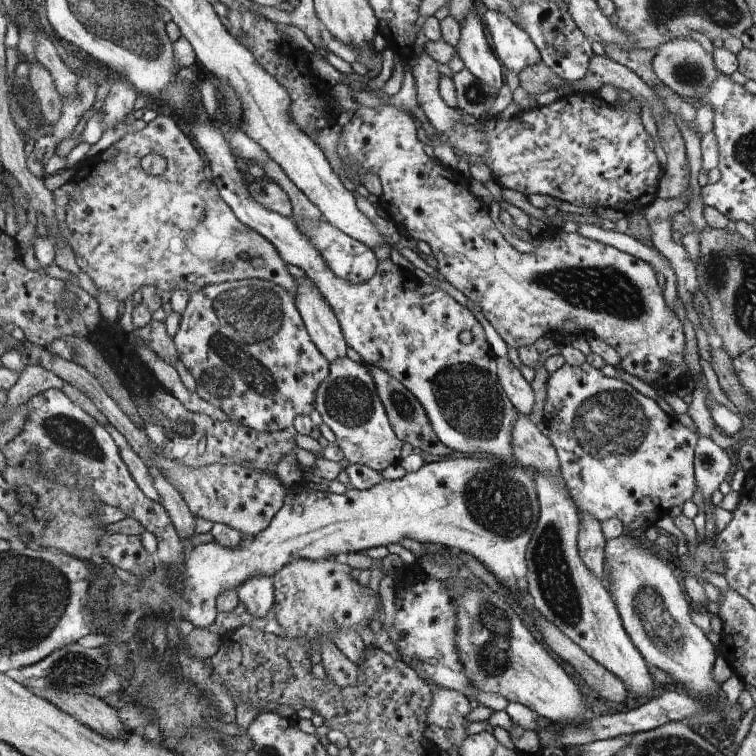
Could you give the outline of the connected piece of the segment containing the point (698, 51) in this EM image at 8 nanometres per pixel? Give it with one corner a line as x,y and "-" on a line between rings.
690,35
665,40
659,46
651,63
654,72
664,84
681,97
688,97
690,101
700,99
705,92
708,92
709,86
719,75
713,53
707,52
704,46
698,40
692,39

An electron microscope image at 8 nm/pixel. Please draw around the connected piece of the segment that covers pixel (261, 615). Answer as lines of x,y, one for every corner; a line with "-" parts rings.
252,577
237,588
237,593
239,602
244,604
257,623
264,622
270,608
275,606
275,590
271,577

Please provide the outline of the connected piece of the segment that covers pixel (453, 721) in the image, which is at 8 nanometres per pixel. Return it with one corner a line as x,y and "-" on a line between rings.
441,688
434,693
432,710
428,715
428,724
436,724
448,730
456,730
456,748
468,737
466,728
470,725
466,716
471,713
470,699
454,689

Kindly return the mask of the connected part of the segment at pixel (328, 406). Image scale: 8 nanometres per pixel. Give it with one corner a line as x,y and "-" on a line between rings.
347,356
331,361
329,375
318,388
315,409
334,433
336,444
344,455
344,463
365,464
381,473
391,464
401,461
402,441
393,431
366,364

